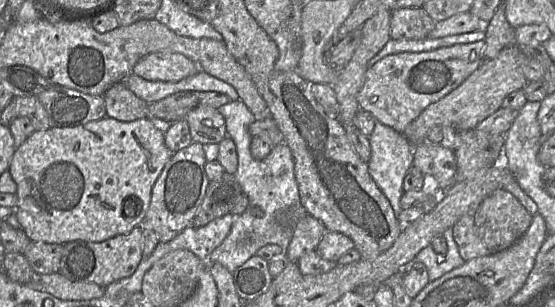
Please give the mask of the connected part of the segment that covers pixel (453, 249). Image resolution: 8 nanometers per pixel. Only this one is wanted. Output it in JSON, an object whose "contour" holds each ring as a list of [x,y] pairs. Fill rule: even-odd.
{"contour":[[[452,228],[445,230],[442,236],[447,244],[445,255],[438,254],[430,244],[423,248],[414,258],[414,262],[421,262],[426,266],[430,282],[465,263],[454,240]]]}

